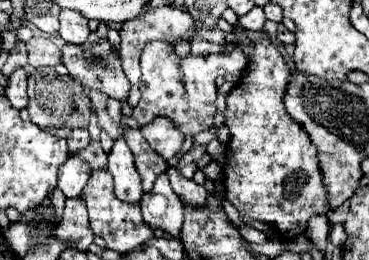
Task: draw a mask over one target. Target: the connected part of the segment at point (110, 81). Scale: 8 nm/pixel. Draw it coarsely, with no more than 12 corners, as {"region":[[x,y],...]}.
{"region":[[107,38],[61,48],[61,62],[83,86],[127,98],[131,84]]}

